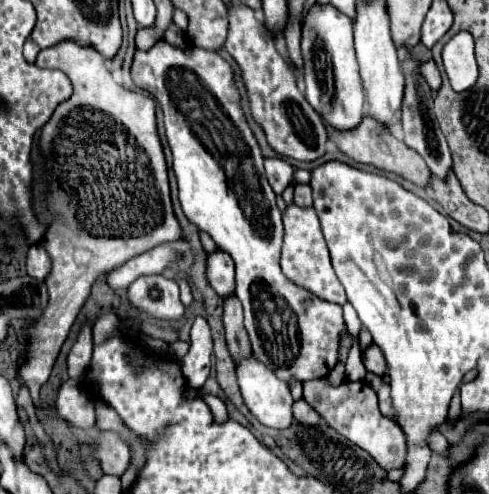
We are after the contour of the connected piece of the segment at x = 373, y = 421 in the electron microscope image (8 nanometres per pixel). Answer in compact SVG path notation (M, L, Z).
M327 377L305 381L303 383L303 399L343 437L347 437L351 443L365 449L383 469L391 471L405 465L407 455L407 439L401 431L401 427L387 417L381 415L377 407L377 395L365 381L349 381L331 385Z

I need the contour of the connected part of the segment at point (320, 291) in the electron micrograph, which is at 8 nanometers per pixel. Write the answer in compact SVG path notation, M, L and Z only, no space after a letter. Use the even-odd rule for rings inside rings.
M289 205L287 211L283 213L283 225L285 225L285 243L283 243L283 255L281 255L281 269L283 273L295 281L297 285L303 285L305 289L311 289L311 293L315 293L317 297L331 301L331 303L339 303L345 305L347 297L345 297L345 289L339 283L333 267L331 267L331 259L329 259L329 251L319 227L319 217L315 213L313 207L301 209L297 205Z

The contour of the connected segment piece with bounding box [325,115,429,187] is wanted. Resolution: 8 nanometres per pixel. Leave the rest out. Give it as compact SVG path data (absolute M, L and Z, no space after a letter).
M365 115L361 119L361 123L353 129L347 129L347 131L341 131L341 129L333 129L333 125L325 125L327 129L327 135L331 141L335 141L335 145L351 159L359 161L359 163L371 163L379 169L387 169L387 171L393 171L409 181L413 181L415 185L419 187L427 187L429 183L429 169L425 165L425 161L419 157L419 153L415 153L413 149L409 149L403 141L397 141L393 137L393 133L389 131L387 125L383 125L381 121L373 119L371 115Z

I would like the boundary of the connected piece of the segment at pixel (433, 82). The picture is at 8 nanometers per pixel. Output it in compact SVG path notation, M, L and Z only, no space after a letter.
M429 59L429 61L425 61L425 63L421 65L421 73L423 73L423 77L427 79L427 83L431 85L431 89L437 91L439 85L441 85L441 77L439 77L439 69L437 69L437 65L435 65L433 59Z

